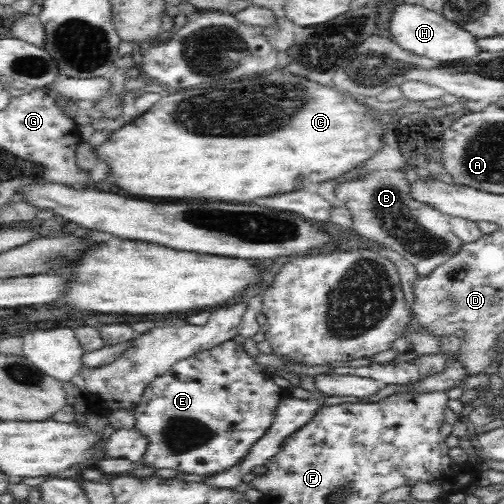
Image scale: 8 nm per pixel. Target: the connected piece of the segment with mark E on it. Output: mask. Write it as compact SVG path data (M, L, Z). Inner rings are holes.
M233 339L173 364L143 393L140 404L133 409L136 429L148 437L148 450L142 462L158 470L169 468L180 474L204 476L216 475L240 464L251 451L252 444L268 432L280 402L291 396L288 388L281 388L272 378L268 380L262 374L262 365L258 365Z

